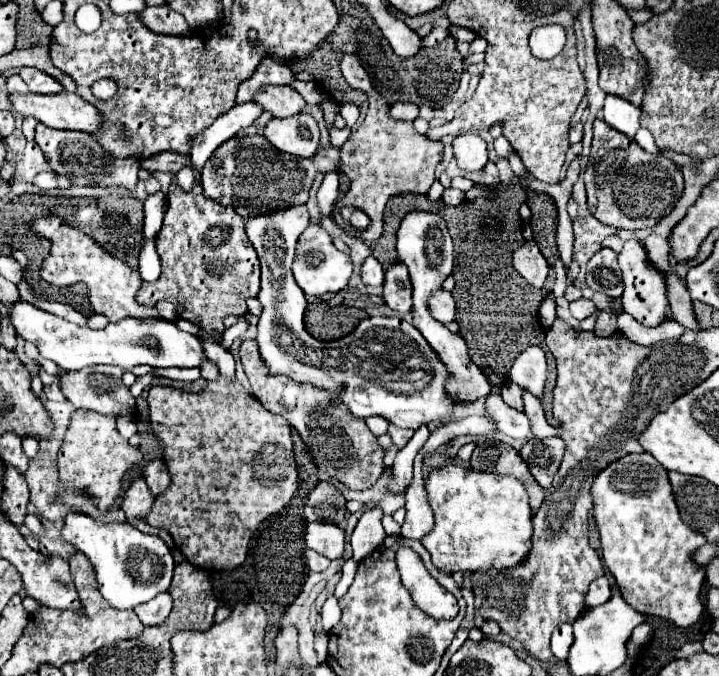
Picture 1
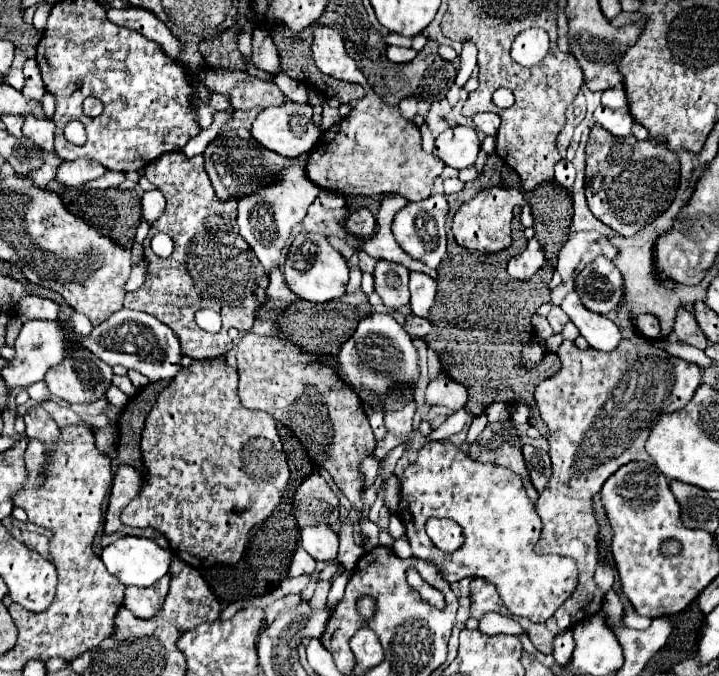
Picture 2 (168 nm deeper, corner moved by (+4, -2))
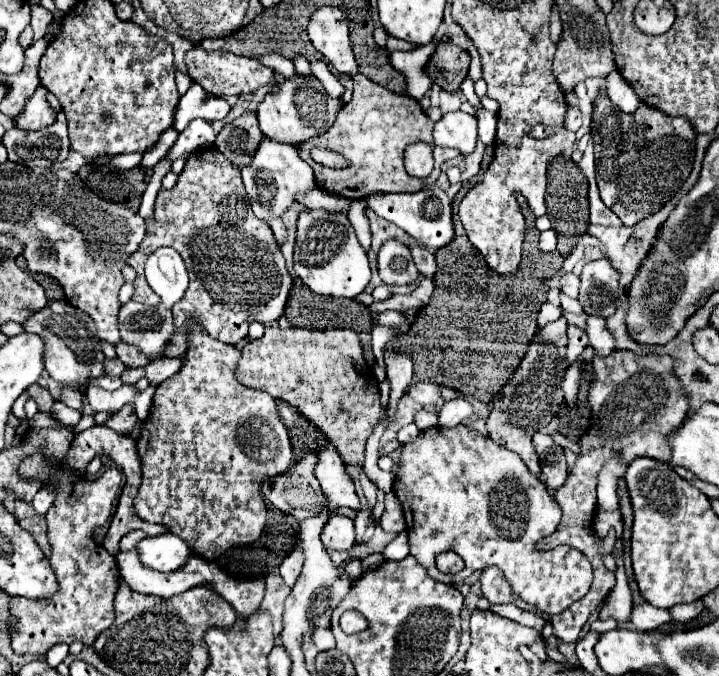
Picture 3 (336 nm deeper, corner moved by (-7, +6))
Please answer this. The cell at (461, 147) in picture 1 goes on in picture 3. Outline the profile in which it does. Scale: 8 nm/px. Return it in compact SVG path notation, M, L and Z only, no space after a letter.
M462 110L444 114L434 126L434 144L456 148L460 154L472 154L478 140L478 118Z

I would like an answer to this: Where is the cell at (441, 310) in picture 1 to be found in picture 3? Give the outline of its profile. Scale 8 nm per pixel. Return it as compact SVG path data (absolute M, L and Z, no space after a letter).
M410 246L412 250L412 258L414 258L414 264L418 268L418 272L424 276L424 278L434 278L436 276L436 258L430 250L422 248L422 246Z

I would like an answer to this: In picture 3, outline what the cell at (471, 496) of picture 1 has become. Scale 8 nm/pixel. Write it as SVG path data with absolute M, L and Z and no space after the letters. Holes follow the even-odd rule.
M462 424L454 428L436 426L424 430L416 442L404 446L392 490L394 494L398 492L398 500L404 510L406 530L410 538L410 554L426 568L426 572L434 580L438 582L452 580L452 584L456 584L472 576L476 570L484 570L486 566L498 566L504 572L508 584L524 602L550 616L564 612L570 604L586 596L586 592L590 590L592 564L580 550L570 546L558 546L554 550L536 548L536 544L542 538L550 536L556 530L562 516L560 506L556 504L548 488L530 474L526 464L514 452L494 444L480 432L470 430ZM492 492L494 492L494 518L490 508ZM444 550L452 550L462 556L466 564L462 572L448 576L436 570L434 560Z

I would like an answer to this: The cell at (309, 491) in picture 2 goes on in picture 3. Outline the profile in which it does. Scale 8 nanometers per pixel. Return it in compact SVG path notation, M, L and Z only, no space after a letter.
M308 454L284 474L264 480L264 498L278 510L292 514L298 520L318 516L324 510L324 494L320 492L320 482L314 476L316 460L316 454Z

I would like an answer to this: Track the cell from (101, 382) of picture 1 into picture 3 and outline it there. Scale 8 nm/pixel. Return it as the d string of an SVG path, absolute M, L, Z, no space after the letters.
M56 300L48 302L42 310L34 312L26 322L24 322L26 332L40 334L46 342L46 370L48 374L64 384L64 386L76 386L82 388L86 386L92 378L104 376L104 352L102 352L102 340L96 336L96 326L94 320L76 308L68 304L66 300Z

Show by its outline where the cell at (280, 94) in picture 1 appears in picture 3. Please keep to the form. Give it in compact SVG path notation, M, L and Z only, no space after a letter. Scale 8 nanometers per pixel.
M194 46L186 54L186 66L188 66L188 74L192 80L200 82L204 90L218 94L218 96L252 94L262 86L276 84L276 72L272 68L264 66L262 62L258 62L254 58L236 56L236 54L224 52L224 50L204 50L202 46Z

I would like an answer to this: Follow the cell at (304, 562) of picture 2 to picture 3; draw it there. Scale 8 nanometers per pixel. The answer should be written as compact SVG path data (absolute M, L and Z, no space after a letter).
M294 548L294 550L290 552L290 556L285 558L279 566L279 573L282 574L282 578L284 578L284 582L286 582L288 586L292 586L294 580L300 576L302 566L304 566L302 548Z

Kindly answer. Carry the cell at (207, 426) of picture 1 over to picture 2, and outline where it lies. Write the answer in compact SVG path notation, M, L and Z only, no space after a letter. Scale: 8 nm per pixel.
M193 360L161 390L141 434L145 468L141 492L121 512L125 526L155 528L167 536L173 554L197 570L217 562L237 564L251 528L273 512L289 482L289 466L275 420L263 410L249 410L241 404L237 380L237 370L225 360Z

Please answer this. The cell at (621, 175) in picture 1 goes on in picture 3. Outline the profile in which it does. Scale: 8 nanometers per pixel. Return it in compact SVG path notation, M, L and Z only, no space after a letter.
M600 96L598 106L592 114L592 138L596 152L596 180L600 188L602 202L624 222L624 226L638 224L644 216L658 212L688 180L694 166L694 140L696 132L692 130L686 118L672 118L660 110L640 104L640 108L628 116L620 112L606 96Z

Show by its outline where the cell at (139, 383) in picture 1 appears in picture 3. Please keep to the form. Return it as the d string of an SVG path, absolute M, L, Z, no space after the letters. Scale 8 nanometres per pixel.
M104 360L104 368L106 368L106 374L110 376L122 376L124 370L126 370L126 364L122 360Z

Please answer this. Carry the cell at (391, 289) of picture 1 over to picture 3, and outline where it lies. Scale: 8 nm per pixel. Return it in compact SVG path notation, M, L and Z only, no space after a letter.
M388 240L380 248L378 272L380 272L380 278L384 280L384 284L388 284L388 286L414 284L420 276L414 266L410 250L398 240Z

